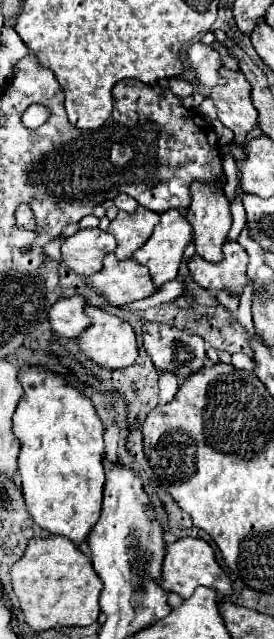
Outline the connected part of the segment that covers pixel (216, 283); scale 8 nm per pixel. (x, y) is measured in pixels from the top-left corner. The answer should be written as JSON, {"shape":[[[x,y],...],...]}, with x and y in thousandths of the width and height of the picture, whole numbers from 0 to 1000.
{"shape":[[[861,377],[818,380],[818,408],[759,412],[730,405],[730,399],[701,402],[686,412],[693,433],[737,452],[832,452],[854,462],[883,462],[905,437],[898,437],[898,412],[905,399]]]}

